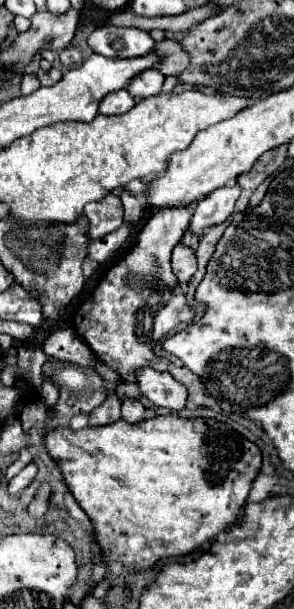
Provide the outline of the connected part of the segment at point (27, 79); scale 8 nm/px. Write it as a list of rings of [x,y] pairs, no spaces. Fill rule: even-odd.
[[[24,74],[22,76],[22,94],[32,94],[40,88],[40,82],[34,74]]]

